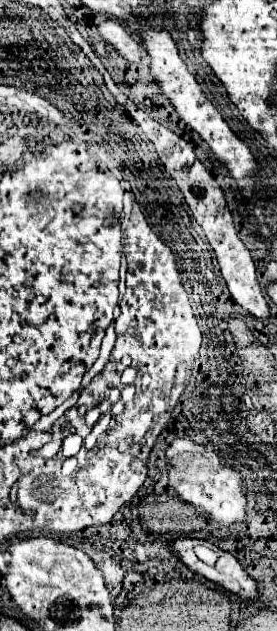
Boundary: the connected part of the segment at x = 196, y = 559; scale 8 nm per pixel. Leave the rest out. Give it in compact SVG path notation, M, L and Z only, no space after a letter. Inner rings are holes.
M177 538L171 548L181 558L181 562L185 562L193 572L197 572L199 576L203 576L203 578L207 578L207 580L223 586L231 594L237 594L237 596L241 596L245 600L253 600L253 598L261 596L259 582L253 580L247 574L247 570L241 566L241 562L235 556L231 556L229 552L219 550L217 546L211 546L208 541L197 540L197 538ZM212 550L215 550L215 552Z

